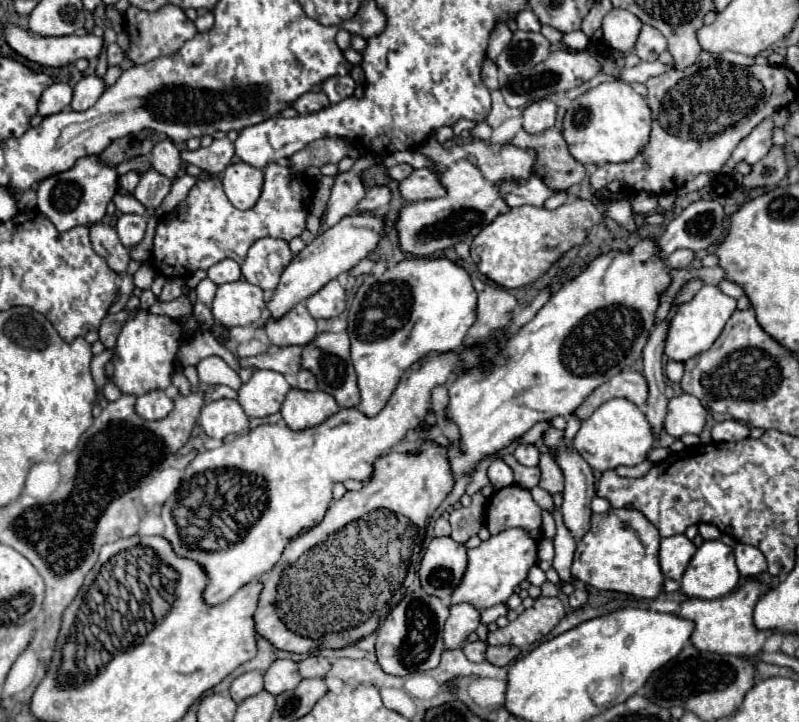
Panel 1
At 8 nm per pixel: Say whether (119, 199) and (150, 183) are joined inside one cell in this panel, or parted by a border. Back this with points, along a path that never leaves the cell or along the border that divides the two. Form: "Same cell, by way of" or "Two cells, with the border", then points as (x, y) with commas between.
Two cells, with the border (132, 193), (132, 195), (135, 196), (135, 198), (137, 198), (137, 200), (141, 202), (141, 204), (145, 206), (147, 210)

